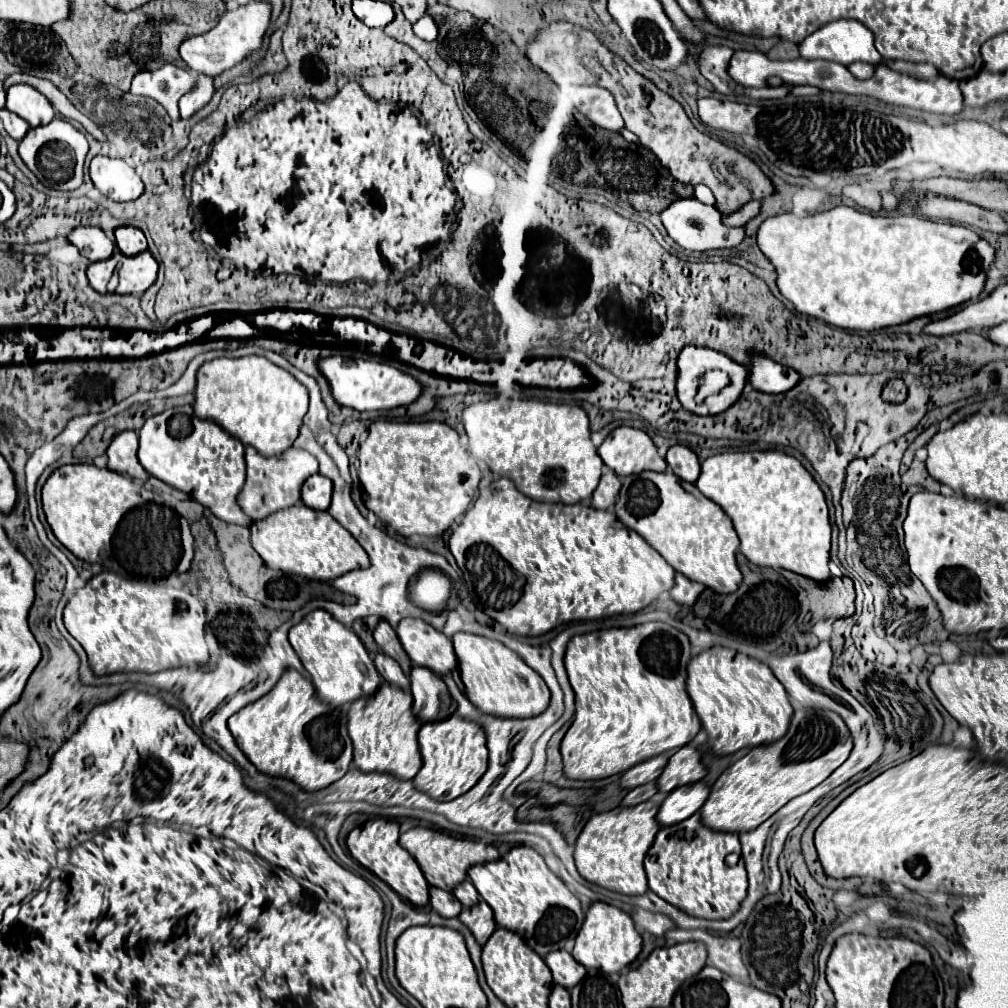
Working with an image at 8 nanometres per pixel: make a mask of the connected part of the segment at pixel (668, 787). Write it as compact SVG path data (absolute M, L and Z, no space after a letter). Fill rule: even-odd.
M684 745L670 757L668 765L664 767L662 775L658 777L658 781L656 781L658 791L670 793L676 787L698 783L704 775L706 775L706 767L700 761L700 751L690 745Z

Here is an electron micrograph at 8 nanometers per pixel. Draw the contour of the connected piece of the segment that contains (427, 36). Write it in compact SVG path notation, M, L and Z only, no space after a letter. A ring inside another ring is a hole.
M424 15L422 19L418 19L418 23L412 25L412 29L424 41L434 41L438 37L438 27L436 27L436 23L434 23L434 19L430 15Z

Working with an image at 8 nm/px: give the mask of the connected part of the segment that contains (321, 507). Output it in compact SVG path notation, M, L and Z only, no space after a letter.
M316 473L308 477L308 481L304 481L300 493L306 507L316 509L316 511L326 511L332 499L332 481Z

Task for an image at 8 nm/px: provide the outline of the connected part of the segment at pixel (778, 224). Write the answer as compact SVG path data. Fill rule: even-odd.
M846 205L834 207L834 209L824 211L824 213L808 215L808 217L796 217L794 213L784 213L784 215L768 217L760 225L760 229L756 233L756 239L758 239L760 251L770 259L770 263L776 269L776 275L778 275L776 277L776 285L778 285L780 293L786 299L790 299L800 313L806 313L806 315L816 317L816 319L822 319L822 321L826 321L830 325L836 325L836 327L842 327L842 329L852 329L852 331L878 331L878 329L884 329L884 327L900 325L900 323L912 321L916 317L938 313L938 311L950 309L954 305L960 305L964 301L970 301L972 297L976 297L976 295L982 293L986 271L990 269L990 265L994 261L994 253L996 253L990 247L990 243L986 243L984 239L980 239L974 231L966 229L964 225L938 223L938 221L930 221L930 219L924 219L924 217L918 217L918 215L888 215L888 217L868 215L864 211L858 211L858 209L846 207Z

